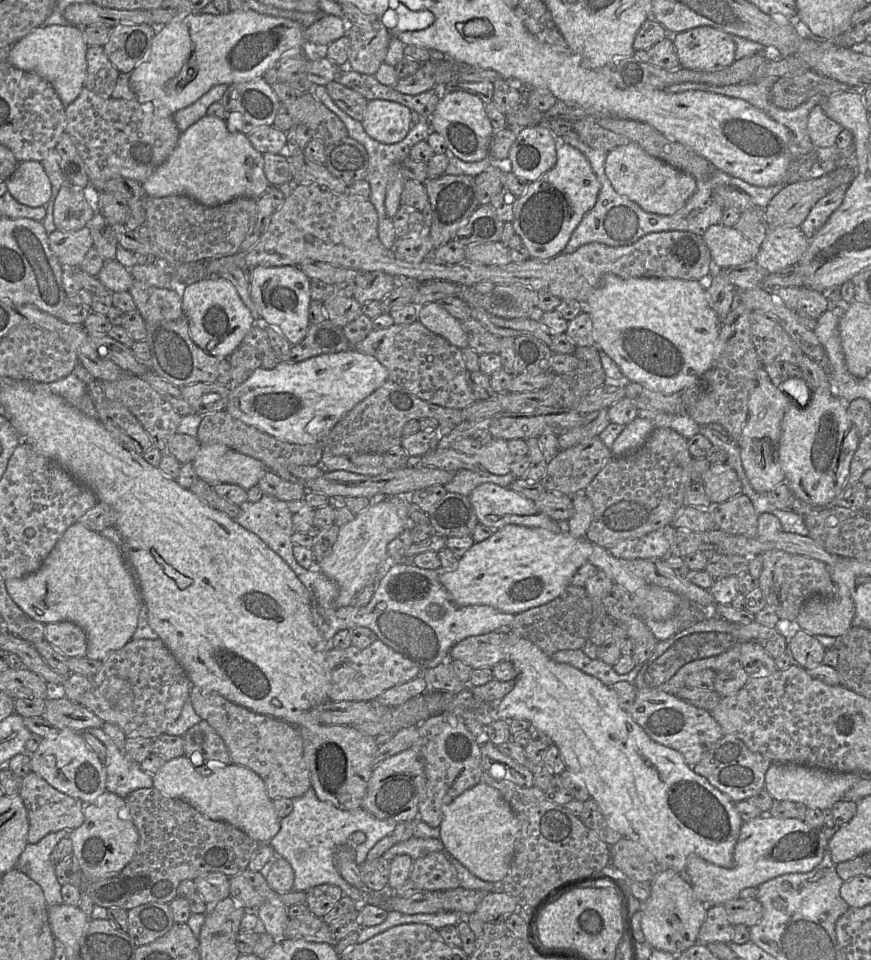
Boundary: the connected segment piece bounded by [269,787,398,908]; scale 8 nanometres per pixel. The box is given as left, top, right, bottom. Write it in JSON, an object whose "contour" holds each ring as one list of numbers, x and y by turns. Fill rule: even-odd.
{"contour":[[310,787,301,797,293,800,292,812,281,819,279,832,271,839,269,844,276,855,286,859,294,870,294,882,290,892,306,892,310,888,321,884,335,885,341,889,343,897,349,897,360,905,373,905,384,908,384,902,389,897,385,892,372,892,365,887,357,889,349,885,338,872,335,865,335,853,342,846,355,849,355,861,358,866,365,863,368,852,372,847,391,835,397,827,393,820,381,820,363,808,354,810,341,810,331,803,319,800,314,789],[355,832,363,832,365,842,355,845,350,836]]}

